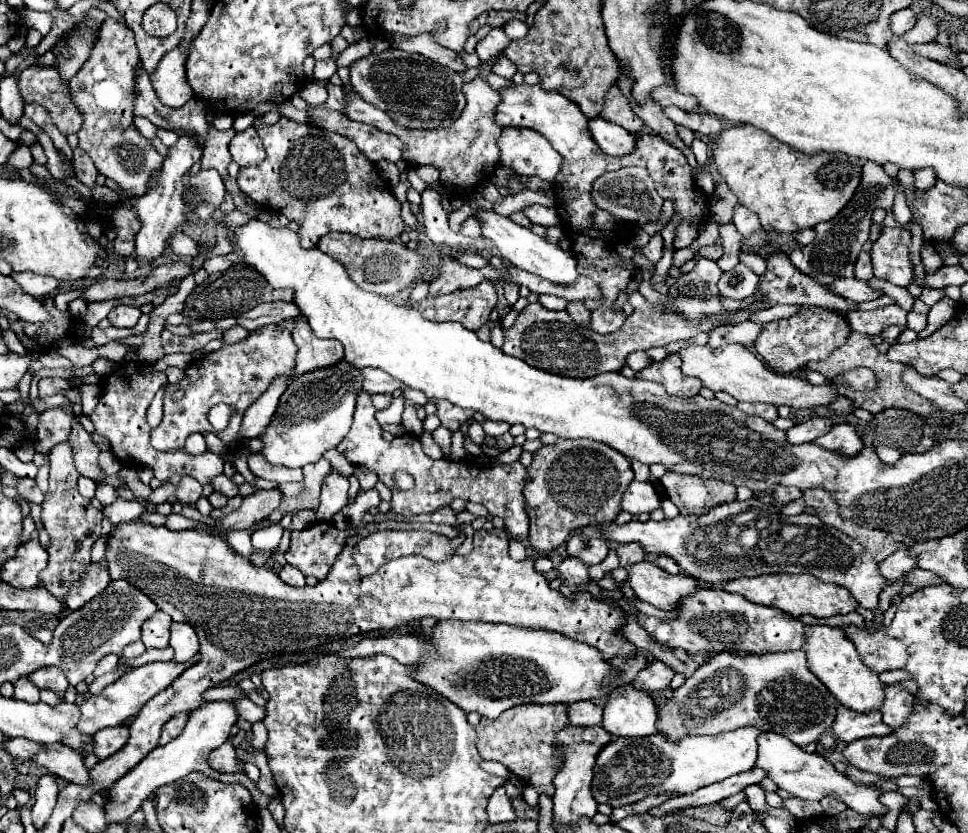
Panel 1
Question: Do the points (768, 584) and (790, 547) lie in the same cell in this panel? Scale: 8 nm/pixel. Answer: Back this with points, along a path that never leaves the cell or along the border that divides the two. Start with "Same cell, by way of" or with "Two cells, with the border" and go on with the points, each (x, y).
Two cells, with the border (723, 584), (739, 577), (751, 578), (761, 575), (785, 573), (795, 575), (809, 574), (825, 583), (834, 583), (835, 585), (845, 587), (854, 597)

